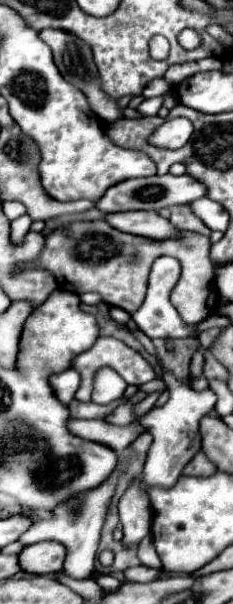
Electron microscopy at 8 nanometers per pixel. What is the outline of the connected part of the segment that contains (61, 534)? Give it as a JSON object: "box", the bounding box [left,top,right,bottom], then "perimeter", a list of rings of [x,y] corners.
{"box":[21,480,117,580],"perimeter":[[[105,480],[105,484],[101,484],[99,488],[87,490],[85,494],[79,494],[77,498],[71,498],[69,502],[59,502],[53,512],[51,518],[45,520],[37,520],[23,536],[21,542],[23,544],[33,544],[33,542],[41,542],[41,540],[57,540],[61,544],[65,544],[67,548],[67,560],[65,560],[65,572],[71,578],[83,580],[83,578],[91,578],[93,574],[93,562],[97,556],[97,546],[101,540],[101,528],[105,524],[105,516],[111,504],[111,498],[115,494],[117,482],[113,480]]]}

